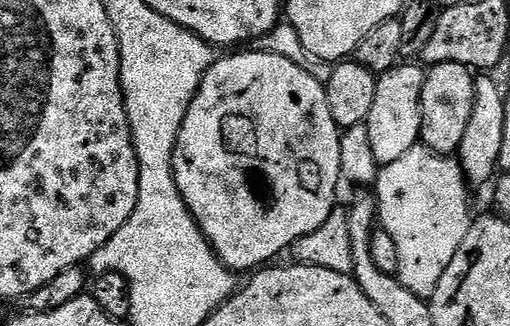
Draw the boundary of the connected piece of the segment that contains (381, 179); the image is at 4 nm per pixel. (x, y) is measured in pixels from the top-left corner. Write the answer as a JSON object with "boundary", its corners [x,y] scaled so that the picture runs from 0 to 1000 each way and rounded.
{"boundary":[[[829,439],[812,445],[780,497],[743,518],[733,567],[741,687],[773,730],[780,755],[780,828],[775,850],[788,877],[833,923],[845,923],[875,816],[890,804],[906,730],[925,690],[929,650],[918,641],[922,567],[892,475],[853,466]]]}

